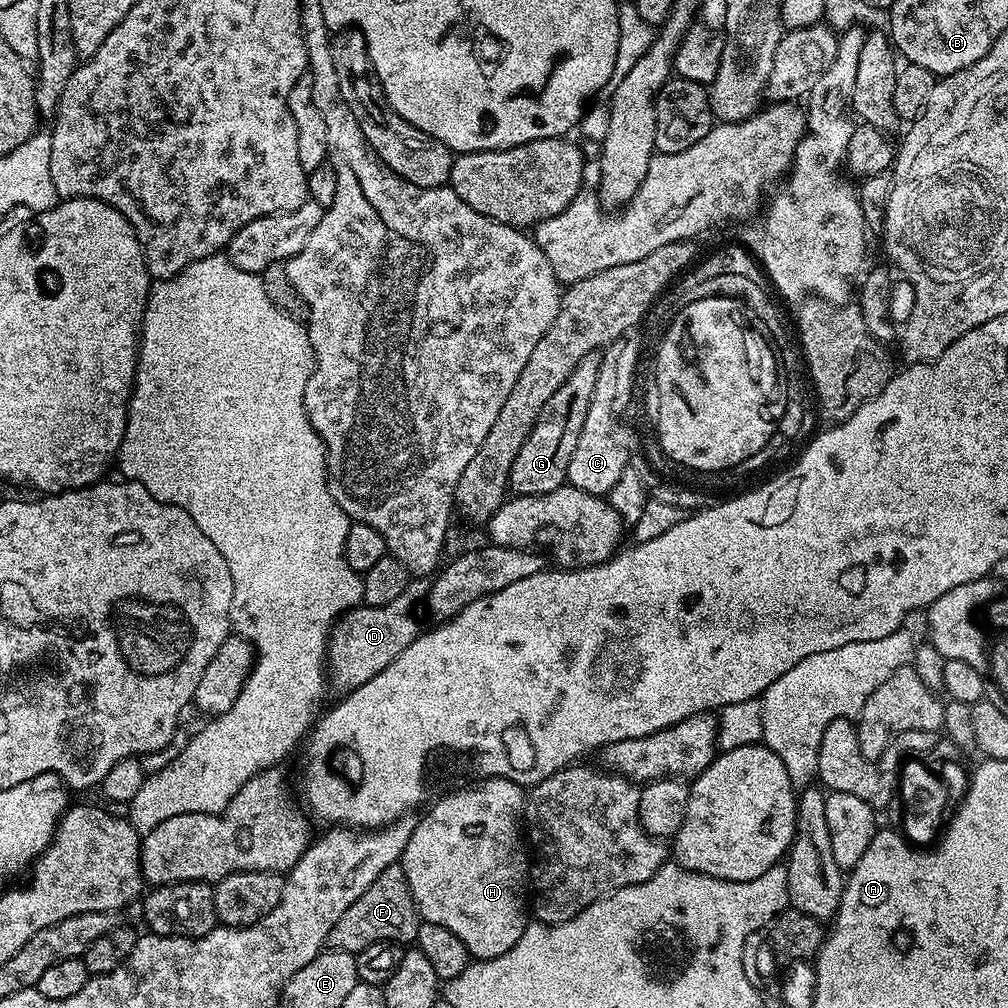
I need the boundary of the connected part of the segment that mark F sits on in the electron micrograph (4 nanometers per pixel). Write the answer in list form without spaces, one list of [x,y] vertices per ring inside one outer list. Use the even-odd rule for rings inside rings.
[[[397,862],[386,866],[386,870],[374,878],[370,890],[366,890],[366,894],[362,894],[362,898],[358,898],[358,902],[354,902],[354,906],[350,906],[342,918],[338,918],[334,930],[330,930],[326,944],[328,948],[353,954],[366,950],[366,946],[374,946],[374,942],[387,940],[408,946],[415,941],[421,923],[420,912],[408,889],[404,868]]]

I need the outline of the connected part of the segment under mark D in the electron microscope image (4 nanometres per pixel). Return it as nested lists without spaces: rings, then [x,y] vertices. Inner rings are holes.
[[[424,578],[409,579],[406,590],[386,606],[370,608],[357,606],[351,612],[345,612],[328,637],[326,657],[326,676],[337,688],[337,693],[347,694],[352,689],[370,682],[374,674],[382,674],[410,642],[414,642],[422,631],[422,625],[416,621],[416,603],[423,601],[428,594],[429,581]]]

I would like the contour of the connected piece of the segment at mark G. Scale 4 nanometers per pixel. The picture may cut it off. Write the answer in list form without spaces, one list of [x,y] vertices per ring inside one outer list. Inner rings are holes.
[[[599,351],[586,354],[566,378],[565,384],[559,386],[546,406],[543,406],[527,442],[518,451],[518,456],[510,467],[508,487],[515,495],[550,494],[550,490],[558,490],[567,481],[570,458],[574,454],[574,446],[578,446],[578,434],[582,434],[582,422],[586,422],[590,398],[594,398],[594,382],[598,382],[599,365]]]

